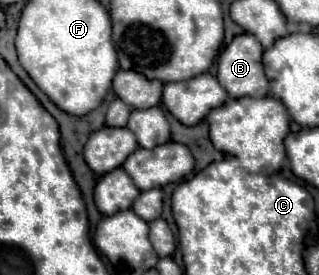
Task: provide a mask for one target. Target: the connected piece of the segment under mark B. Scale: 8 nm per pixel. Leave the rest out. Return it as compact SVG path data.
M252 34L236 36L218 58L218 82L232 98L268 94L268 80L262 68L264 48Z

